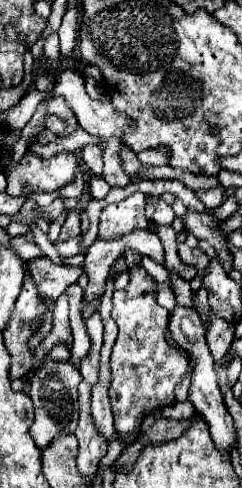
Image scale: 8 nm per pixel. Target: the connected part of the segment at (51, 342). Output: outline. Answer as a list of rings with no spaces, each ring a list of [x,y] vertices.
[[[63,294],[63,296],[59,296],[59,300],[55,302],[55,308],[53,308],[53,330],[36,348],[33,366],[57,344],[65,344],[71,350],[71,342],[73,342],[73,334],[71,334],[71,326],[69,326],[69,302],[67,302],[67,294]]]

